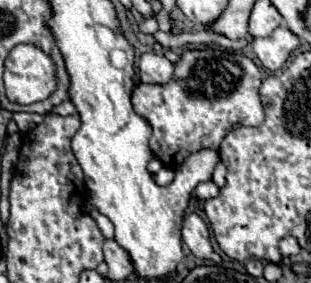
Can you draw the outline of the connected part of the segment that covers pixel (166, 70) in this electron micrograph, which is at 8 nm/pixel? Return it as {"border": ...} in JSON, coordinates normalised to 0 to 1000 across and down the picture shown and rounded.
{"border":[[[473,184],[447,212],[447,276],[473,297],[537,297],[556,276],[556,226],[498,184]]]}

